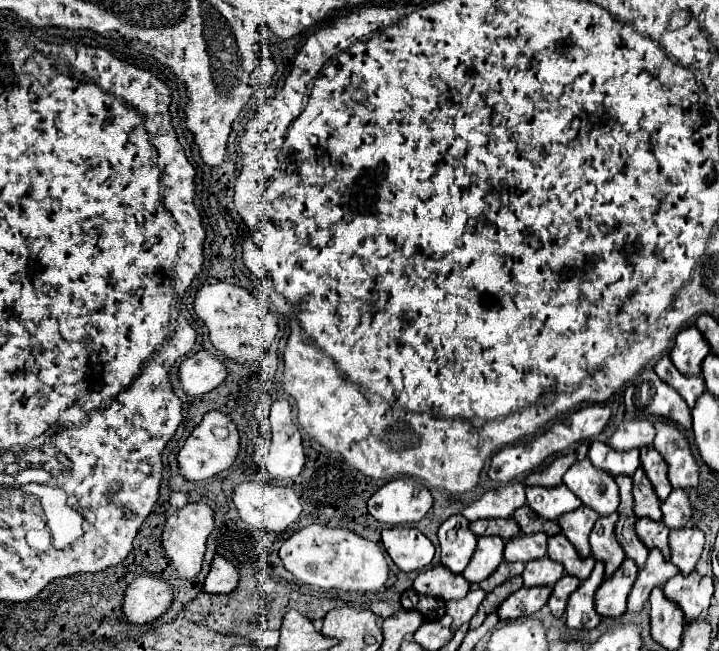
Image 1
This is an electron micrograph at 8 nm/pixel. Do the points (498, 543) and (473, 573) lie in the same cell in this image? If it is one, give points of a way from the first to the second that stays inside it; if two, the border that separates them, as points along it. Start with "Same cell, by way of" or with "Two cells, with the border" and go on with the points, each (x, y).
Same cell, by way of (481, 564)

